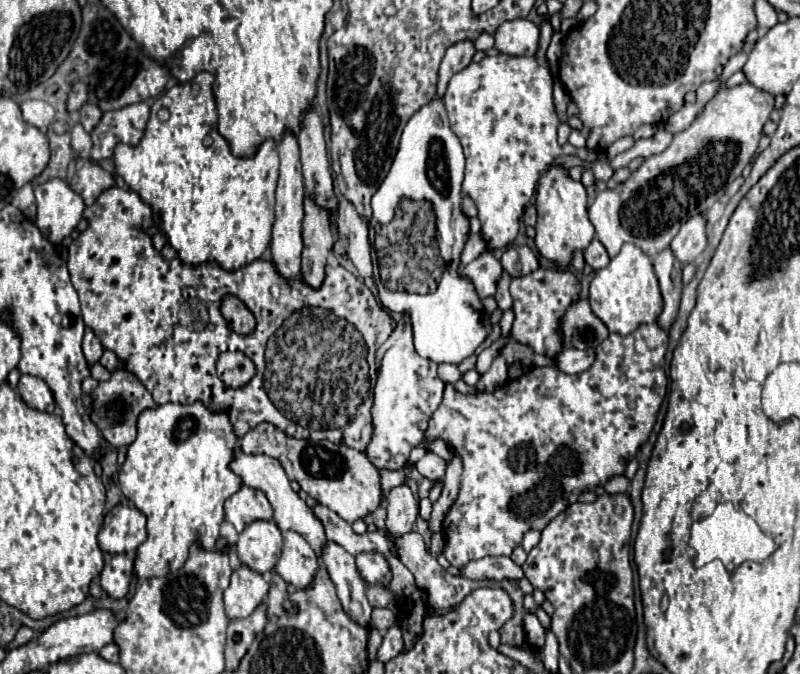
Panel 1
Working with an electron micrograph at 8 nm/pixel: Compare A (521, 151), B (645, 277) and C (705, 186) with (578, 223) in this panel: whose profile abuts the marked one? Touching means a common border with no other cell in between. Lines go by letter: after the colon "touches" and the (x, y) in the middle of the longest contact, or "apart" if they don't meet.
A: touches (540, 177)
B: apart
C: touches (590, 221)

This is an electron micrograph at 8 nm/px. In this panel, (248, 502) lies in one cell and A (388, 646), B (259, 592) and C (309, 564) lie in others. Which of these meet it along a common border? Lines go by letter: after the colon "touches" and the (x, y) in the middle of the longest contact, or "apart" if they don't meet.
A: apart
B: apart
C: apart

